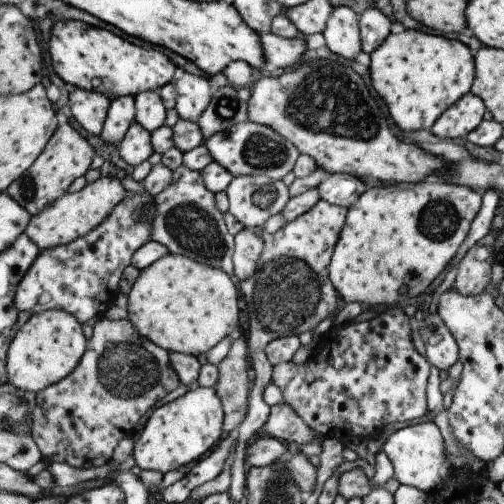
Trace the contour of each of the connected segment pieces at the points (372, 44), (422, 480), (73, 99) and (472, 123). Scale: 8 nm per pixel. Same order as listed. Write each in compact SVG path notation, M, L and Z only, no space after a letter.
M374 7L369 8L358 16L357 28L359 30L359 44L361 52L369 55L383 40L387 34L390 34L389 27L391 22L376 10Z
M425 422L401 425L389 436L384 436L382 452L392 466L392 480L398 485L408 485L429 494L450 472L443 452L443 440L435 424Z
M73 88L67 96L71 116L88 134L98 136L103 128L109 99L103 94Z
M467 92L439 114L430 132L439 138L463 138L482 122L483 112L483 102Z

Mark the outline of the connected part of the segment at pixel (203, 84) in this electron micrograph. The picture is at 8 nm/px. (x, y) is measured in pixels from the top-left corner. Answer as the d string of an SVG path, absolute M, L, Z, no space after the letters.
M184 73L179 79L172 82L175 86L175 106L179 119L195 122L205 106L209 104L211 89L203 76L194 76Z

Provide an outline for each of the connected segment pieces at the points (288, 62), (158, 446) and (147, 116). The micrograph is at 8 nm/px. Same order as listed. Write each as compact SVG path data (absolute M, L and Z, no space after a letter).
M259 33L258 35L261 50L263 50L263 58L265 58L264 66L269 70L294 65L301 60L305 50L308 50L303 38L287 39L271 33Z
M192 386L183 396L151 411L143 430L133 446L133 460L141 470L160 472L177 470L195 462L201 454L210 453L215 442L223 436L221 402L213 387Z
M157 91L137 92L133 96L133 108L135 108L133 120L143 130L151 132L151 130L157 130L159 126L164 126L166 109L163 108Z

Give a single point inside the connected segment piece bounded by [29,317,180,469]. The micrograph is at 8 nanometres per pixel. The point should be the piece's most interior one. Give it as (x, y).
(79, 420)

